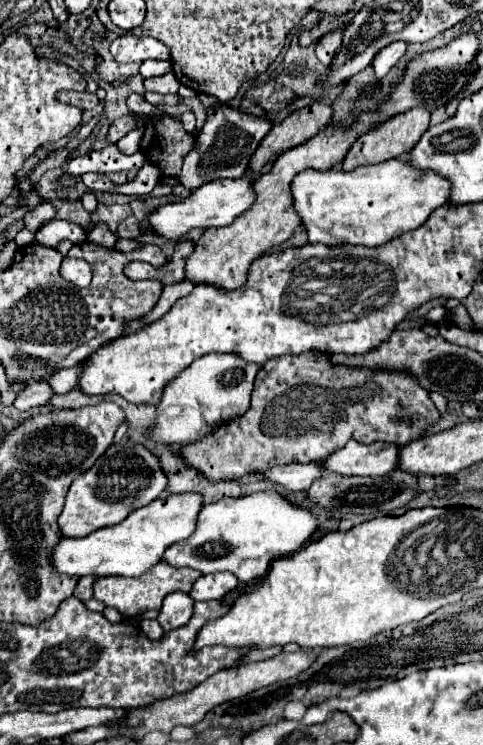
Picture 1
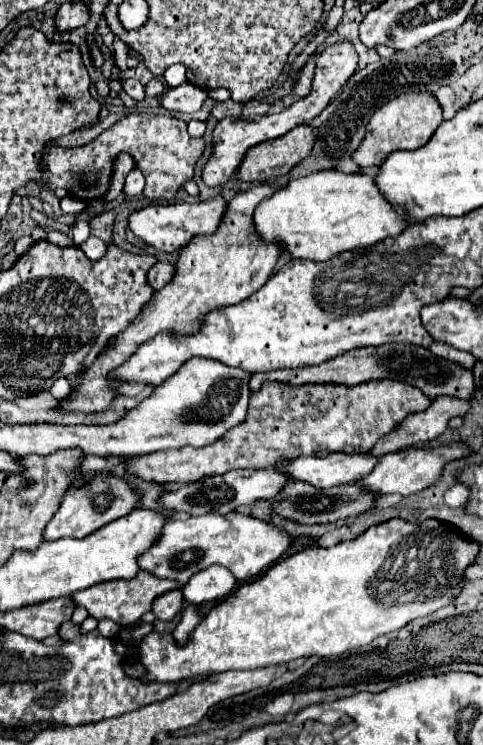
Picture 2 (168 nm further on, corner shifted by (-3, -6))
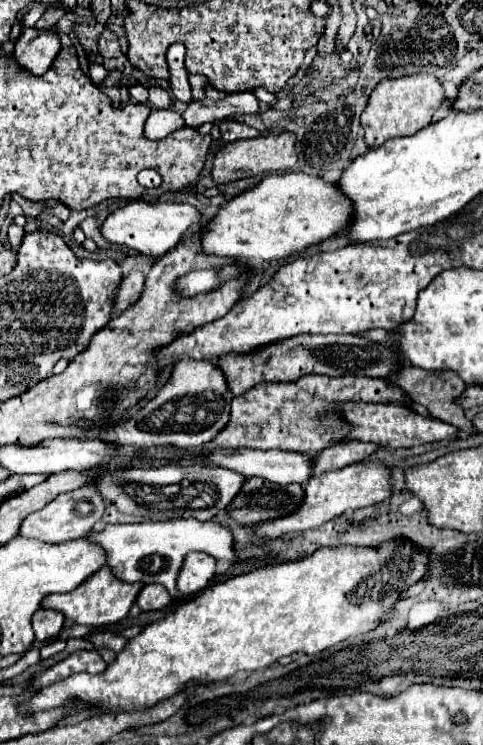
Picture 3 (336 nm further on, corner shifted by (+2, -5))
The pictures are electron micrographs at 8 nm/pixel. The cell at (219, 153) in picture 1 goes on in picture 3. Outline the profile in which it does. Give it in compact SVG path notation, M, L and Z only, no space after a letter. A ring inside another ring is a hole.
M226 119L220 123L220 133L222 133L222 141L224 143L230 143L230 141L238 141L238 139L250 139L250 137L258 137L262 135L260 131L244 125L244 123L238 123L238 121L232 121L232 119Z

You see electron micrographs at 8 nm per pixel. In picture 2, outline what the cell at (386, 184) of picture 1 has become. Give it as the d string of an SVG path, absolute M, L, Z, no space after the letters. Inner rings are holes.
M321 170L305 178L291 180L283 190L261 202L255 210L255 230L265 240L281 242L293 258L329 260L341 252L375 246L385 238L395 238L409 226L395 214L395 208L379 194L375 178L367 174L345 174Z

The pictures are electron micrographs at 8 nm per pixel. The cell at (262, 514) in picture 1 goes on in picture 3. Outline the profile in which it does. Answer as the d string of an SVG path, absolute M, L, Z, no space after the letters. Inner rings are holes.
M172 519L164 523L144 521L144 523L114 523L106 525L102 531L90 531L86 535L88 541L102 547L106 553L106 565L112 569L114 577L126 583L162 583L172 597L176 591L176 577L182 565L182 559L190 551L202 551L212 555L214 559L234 561L236 553L232 547L232 533L214 523L214 521L198 521L198 519Z

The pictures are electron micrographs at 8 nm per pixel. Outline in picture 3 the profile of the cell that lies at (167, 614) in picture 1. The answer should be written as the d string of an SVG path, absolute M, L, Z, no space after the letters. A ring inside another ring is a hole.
M144 585L136 597L136 605L142 611L164 609L170 601L172 601L172 597L170 597L170 593L166 593L166 589L162 589L162 585Z

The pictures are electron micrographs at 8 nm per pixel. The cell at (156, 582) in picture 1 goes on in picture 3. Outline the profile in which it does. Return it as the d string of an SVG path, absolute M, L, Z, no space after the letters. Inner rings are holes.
M104 565L102 569L98 569L98 573L94 573L94 577L88 577L72 593L44 597L42 599L42 607L44 609L58 609L58 611L62 611L64 617L68 621L72 621L72 623L100 627L100 625L118 623L120 619L124 619L128 615L130 607L134 605L134 599L136 599L136 595L138 595L140 589L142 589L142 583L134 583L134 585L132 583L124 583L124 581L116 579L110 573L110 569L106 569L106 565Z

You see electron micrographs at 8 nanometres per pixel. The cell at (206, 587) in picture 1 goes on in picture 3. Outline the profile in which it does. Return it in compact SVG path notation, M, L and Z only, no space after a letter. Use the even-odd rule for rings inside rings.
M190 553L190 557L186 557L186 565L182 565L178 573L178 591L182 595L202 591L214 577L214 571L216 571L214 557L206 553Z

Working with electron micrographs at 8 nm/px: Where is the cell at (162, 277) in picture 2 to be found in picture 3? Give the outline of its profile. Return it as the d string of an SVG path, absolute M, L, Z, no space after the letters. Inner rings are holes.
M132 271L130 275L126 275L120 283L118 295L114 299L114 311L126 311L130 305L134 305L142 293L144 287L144 275L140 271Z

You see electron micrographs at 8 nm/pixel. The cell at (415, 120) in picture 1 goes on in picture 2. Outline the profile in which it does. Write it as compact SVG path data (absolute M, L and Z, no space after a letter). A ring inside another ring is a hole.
M401 94L399 98L389 100L379 110L375 110L367 124L367 134L351 158L359 168L381 166L383 158L393 154L393 150L415 150L415 146L425 146L441 122L441 108L431 94Z

